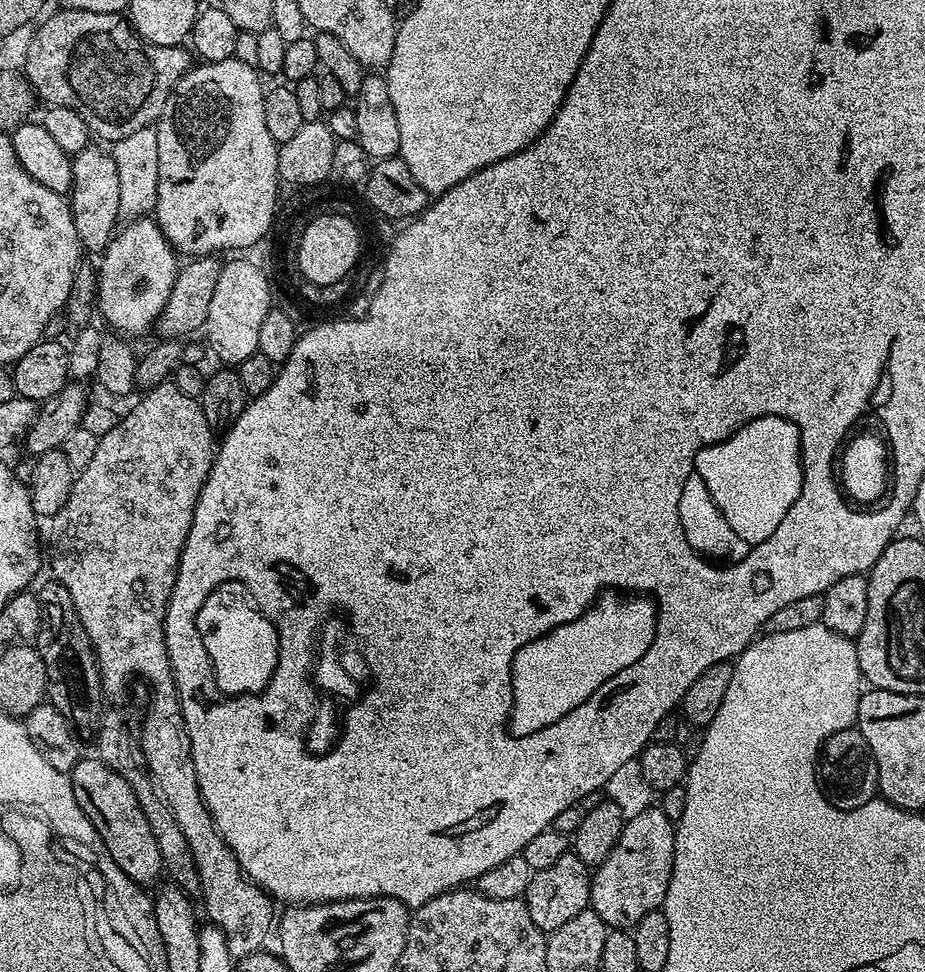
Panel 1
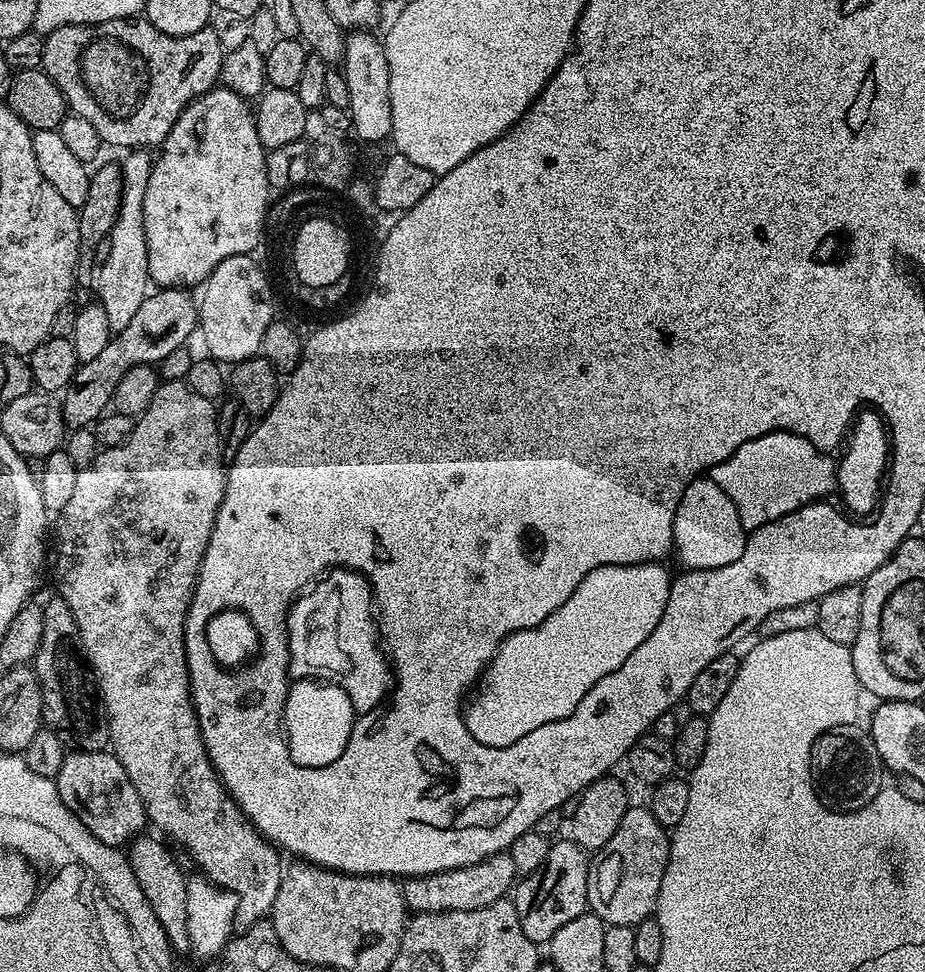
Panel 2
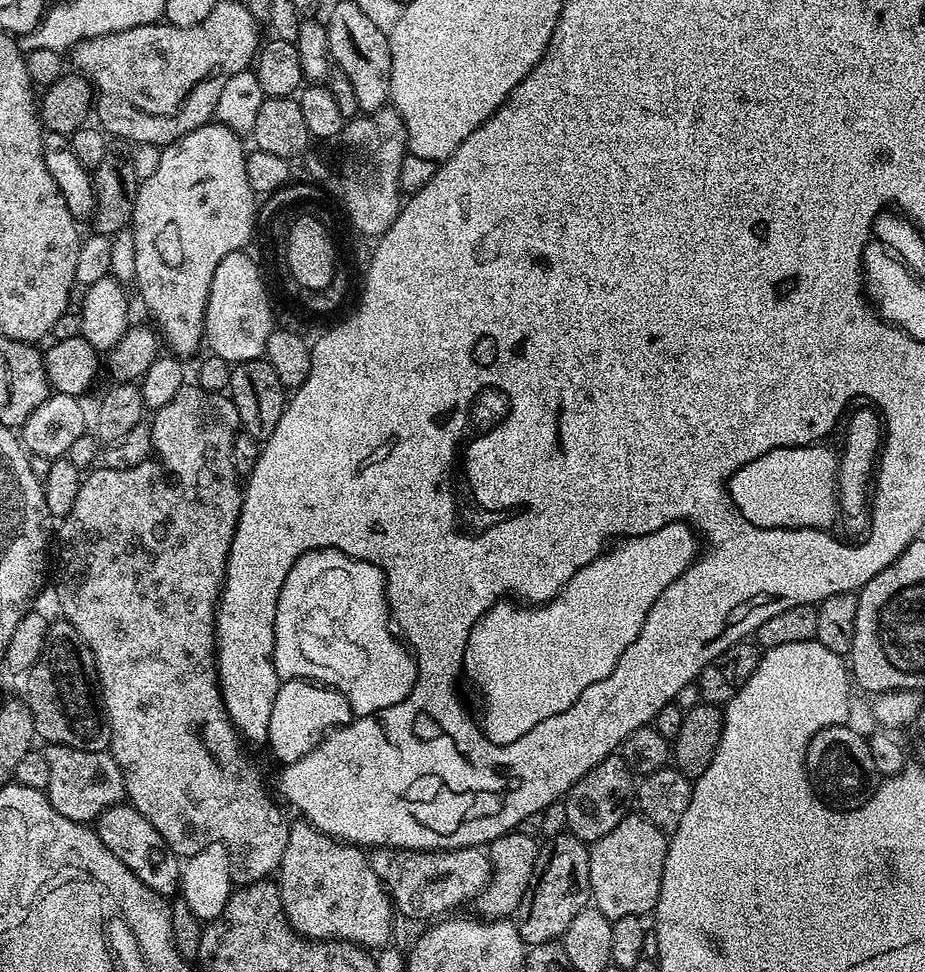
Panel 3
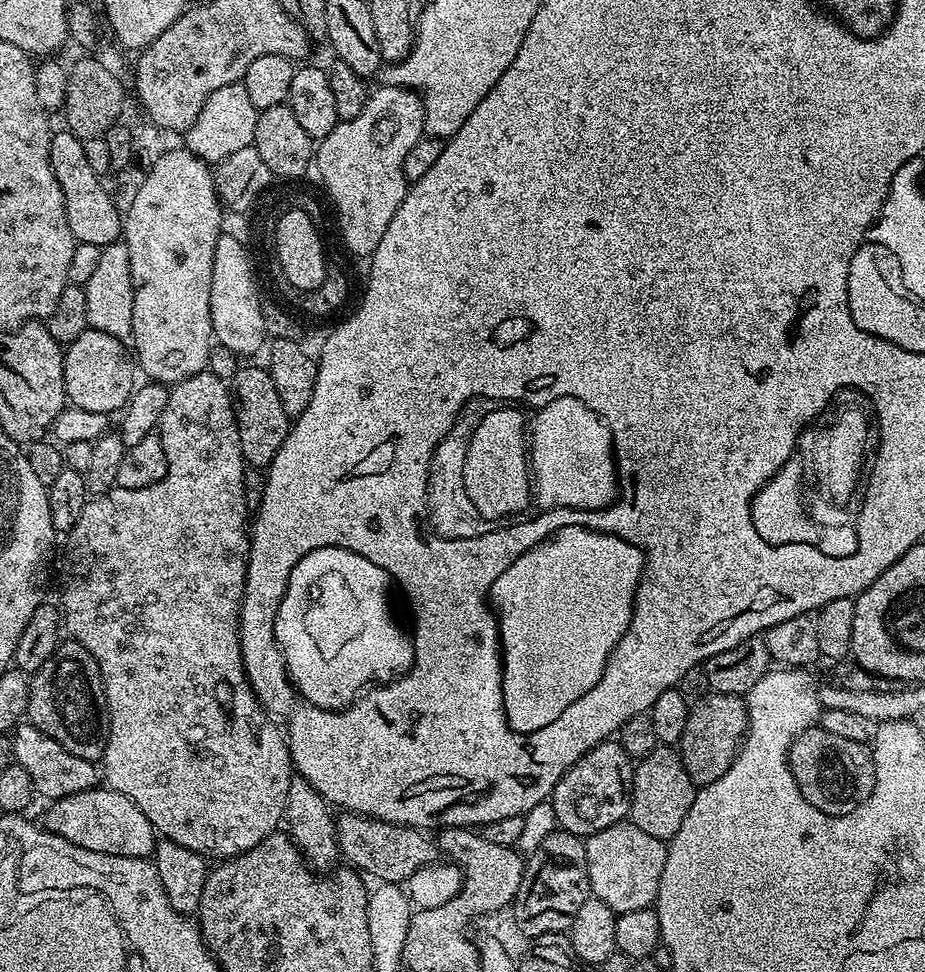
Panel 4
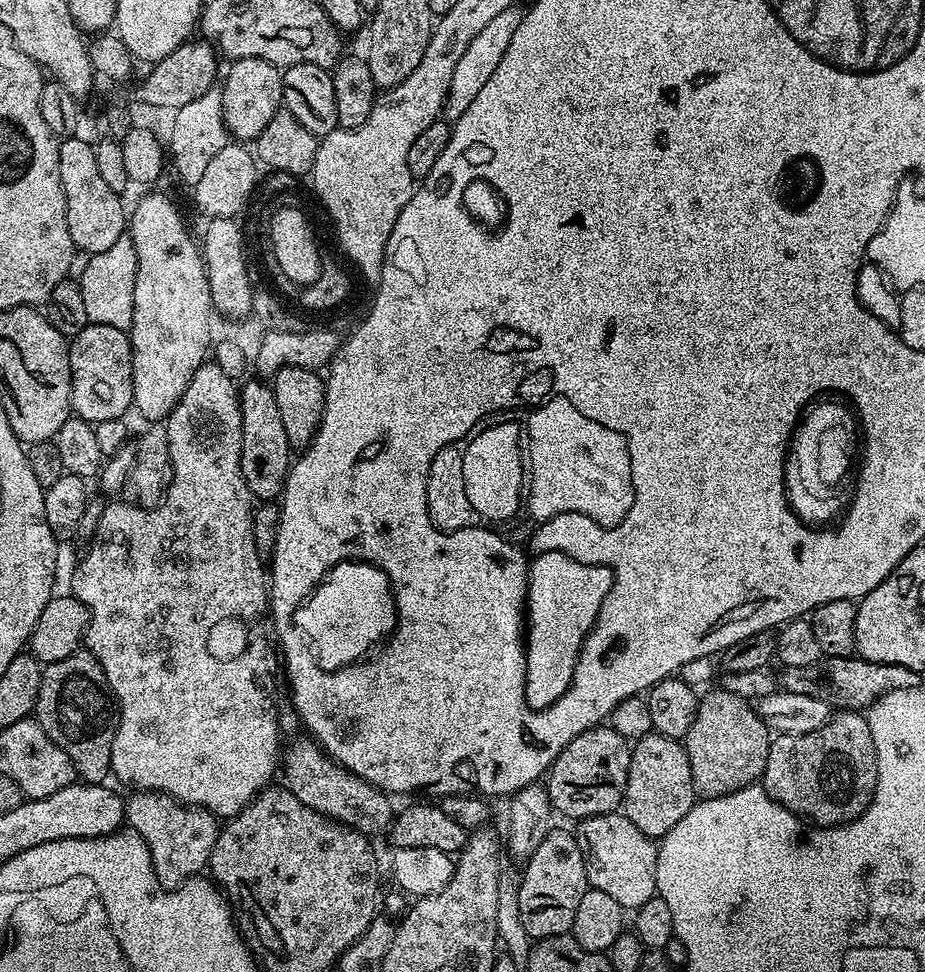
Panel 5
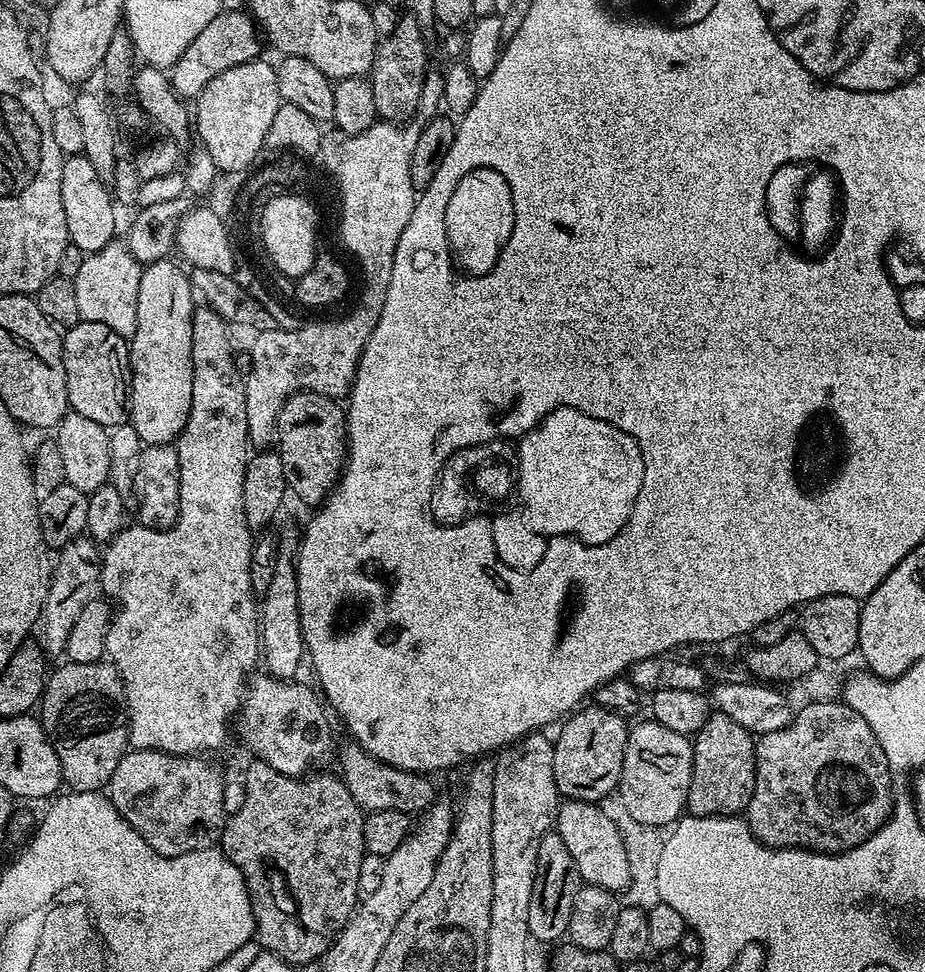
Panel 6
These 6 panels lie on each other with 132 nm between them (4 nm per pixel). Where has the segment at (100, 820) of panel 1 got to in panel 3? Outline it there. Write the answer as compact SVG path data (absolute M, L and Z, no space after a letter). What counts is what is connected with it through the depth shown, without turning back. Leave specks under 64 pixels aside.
M48 744L43 753L50 765L46 795L58 814L71 820L95 822L106 809L125 799L124 775L111 751L91 752L61 744Z

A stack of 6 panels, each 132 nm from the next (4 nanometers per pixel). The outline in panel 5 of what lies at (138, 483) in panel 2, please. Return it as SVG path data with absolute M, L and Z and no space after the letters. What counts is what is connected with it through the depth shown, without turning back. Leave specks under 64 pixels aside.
M206 362L202 366L198 366L198 370L194 370L194 378L190 378L190 386L186 386L186 390L180 395L180 401L176 403L176 409L166 418L166 425L169 434L169 450L170 458L172 459L172 479L168 484L168 490L164 495L163 503L157 505L156 508L140 508L137 505L132 505L127 502L106 503L101 521L98 522L97 532L90 540L87 541L88 549L84 552L84 557L80 560L80 565L76 568L76 573L72 576L71 595L75 596L88 608L90 623L86 633L86 648L92 653L97 662L102 666L102 670L106 674L106 682L114 697L115 703L118 705L118 719L116 721L116 733L114 734L114 746L112 747L112 767L110 769L113 777L117 776L124 784L136 783L135 786L140 790L149 792L161 792L167 796L173 796L175 800L182 804L189 805L194 808L205 808L217 818L235 818L240 815L250 801L259 796L265 788L269 787L272 775L277 775L278 761L282 756L282 737L279 730L279 720L276 717L275 702L273 700L274 690L272 690L272 660L268 657L268 636L264 633L264 624L266 628L266 617L269 615L268 610L268 585L269 577L266 575L266 568L262 565L262 557L258 554L256 543L254 542L254 534L252 533L252 513L254 511L254 497L252 491L246 486L246 478L242 478L242 466L240 465L240 455L242 454L242 410L240 409L240 393L238 391L237 381L226 378L226 374L222 374L221 368L215 362Z

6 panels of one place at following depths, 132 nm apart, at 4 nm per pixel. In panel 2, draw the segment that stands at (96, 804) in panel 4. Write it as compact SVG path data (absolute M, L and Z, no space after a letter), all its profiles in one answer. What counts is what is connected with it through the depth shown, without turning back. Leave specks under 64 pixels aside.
M137 835L131 841L126 852L128 865L134 870L134 878L138 878L138 882L142 886L142 894L146 894L146 902L150 902L150 910L154 910L154 918L158 918L169 945L177 953L187 953L189 951L189 938L186 916L186 873L184 874L183 870L180 869L179 862L172 857L171 850L167 848L169 845L163 839L160 839L161 841L155 840L152 836L144 835Z

